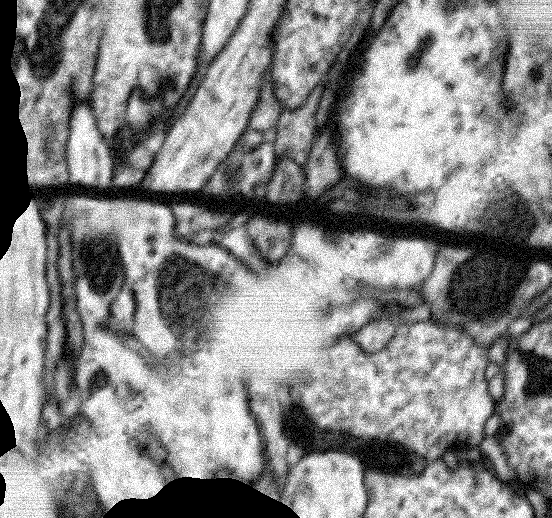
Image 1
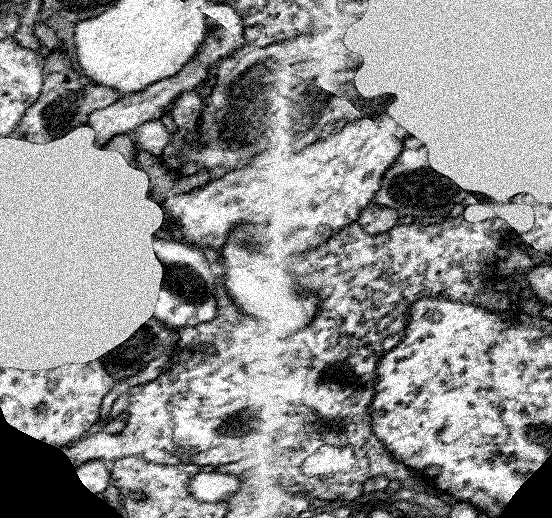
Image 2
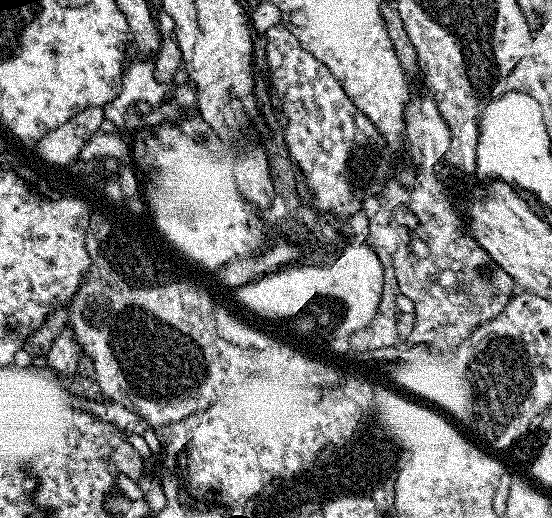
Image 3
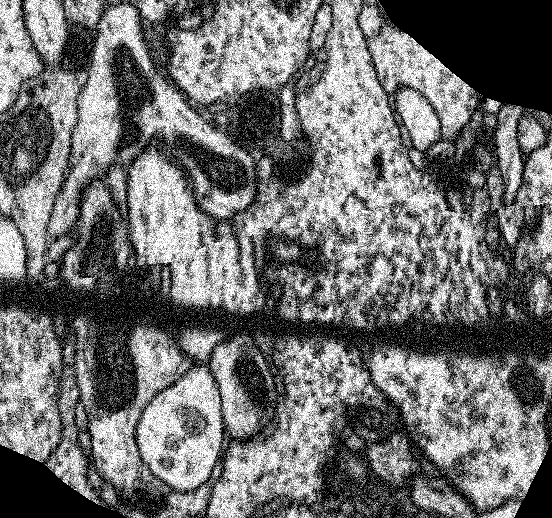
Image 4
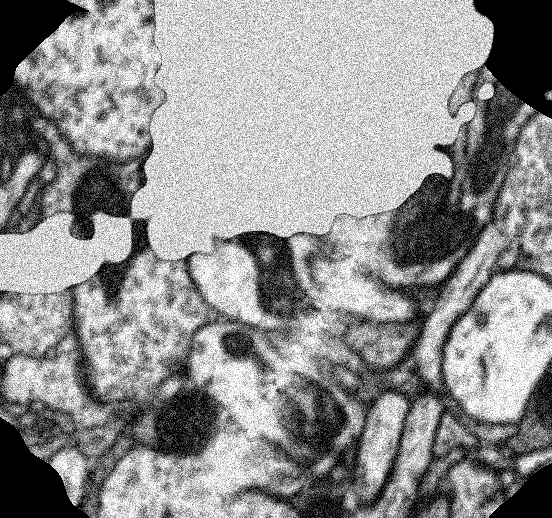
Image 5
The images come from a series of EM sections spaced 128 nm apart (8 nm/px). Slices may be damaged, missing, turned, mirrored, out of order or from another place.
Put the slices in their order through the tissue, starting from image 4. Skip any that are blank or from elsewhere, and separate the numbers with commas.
4, 2, 5, 3, 1

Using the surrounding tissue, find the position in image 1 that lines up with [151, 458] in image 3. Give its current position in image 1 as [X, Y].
[498, 384]

